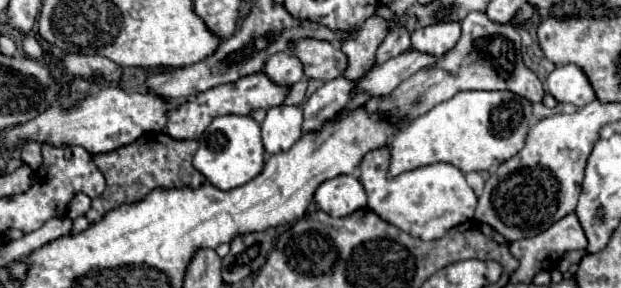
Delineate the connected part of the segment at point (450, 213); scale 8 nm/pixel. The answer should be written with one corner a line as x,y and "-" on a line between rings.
390,145
368,151
360,161
360,183
368,195
368,207
392,223
394,227
422,241
440,239
448,229
474,217
474,191
464,179
464,173
450,163
434,163
390,177

